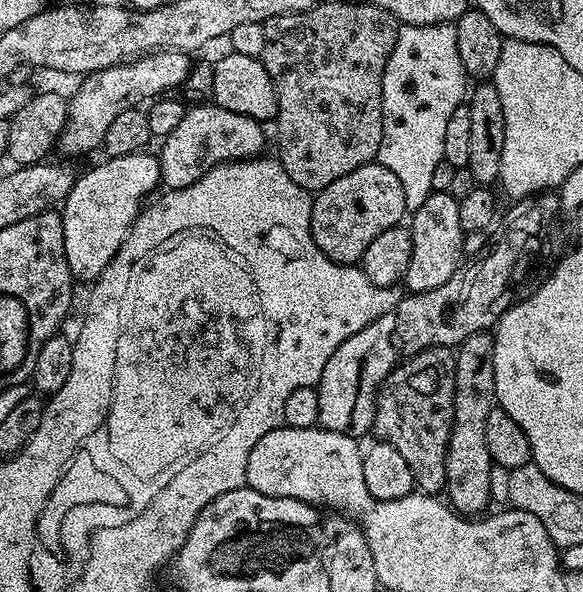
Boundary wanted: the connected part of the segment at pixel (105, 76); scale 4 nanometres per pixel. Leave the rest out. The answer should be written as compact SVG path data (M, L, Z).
M176 50L154 51L101 71L94 71L68 99L68 120L58 140L58 151L64 155L82 155L99 148L106 137L110 121L131 107L140 107L143 99L155 100L171 87L179 88L188 75L190 59Z

